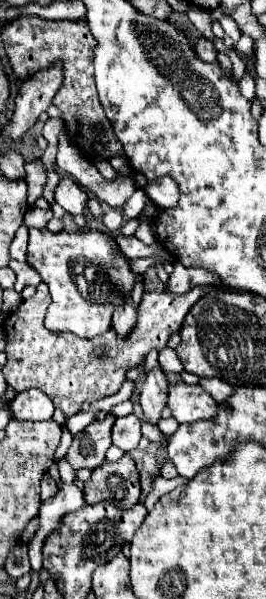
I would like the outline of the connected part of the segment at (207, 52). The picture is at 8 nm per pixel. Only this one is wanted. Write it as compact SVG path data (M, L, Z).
M201 39L201 41L199 41L199 45L197 45L195 53L199 55L199 59L203 59L203 61L209 61L209 63L217 59L217 51L215 51L213 43L211 43L211 41L207 41L207 39Z

